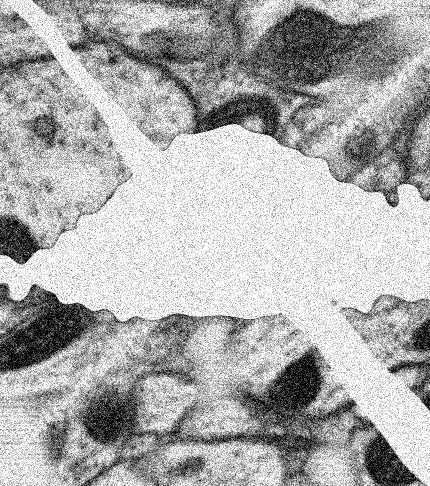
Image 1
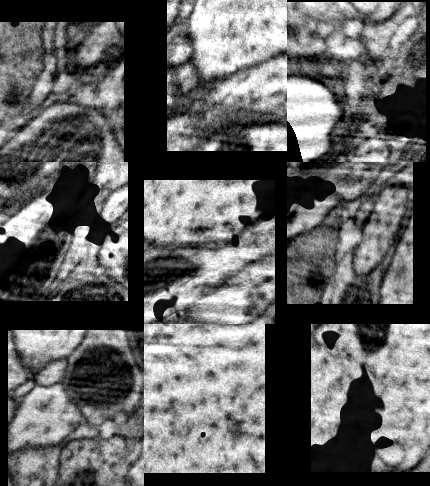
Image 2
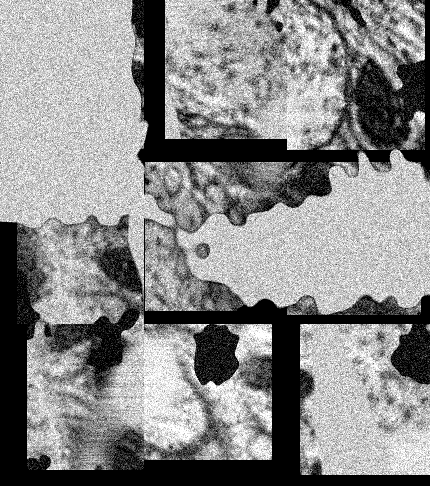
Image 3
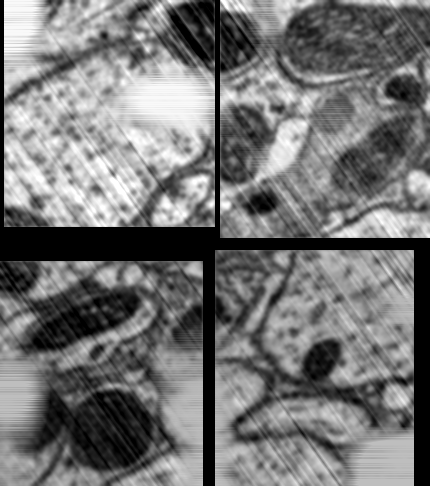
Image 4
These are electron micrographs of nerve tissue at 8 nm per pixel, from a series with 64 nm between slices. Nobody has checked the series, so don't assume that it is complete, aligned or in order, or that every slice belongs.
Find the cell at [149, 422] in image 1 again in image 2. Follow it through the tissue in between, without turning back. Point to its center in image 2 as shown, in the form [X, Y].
[47, 414]

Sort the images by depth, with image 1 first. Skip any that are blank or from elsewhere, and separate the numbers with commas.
1, 2, 3, 4

